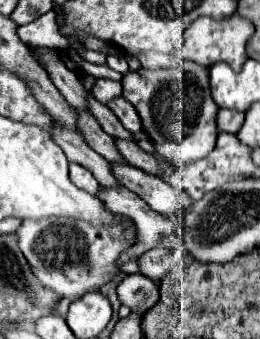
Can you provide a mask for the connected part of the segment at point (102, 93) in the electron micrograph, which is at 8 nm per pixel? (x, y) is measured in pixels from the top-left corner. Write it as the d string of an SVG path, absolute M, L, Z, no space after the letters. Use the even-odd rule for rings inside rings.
M96 79L90 93L96 97L96 101L100 101L102 105L108 105L112 99L122 95L122 85L110 79Z

